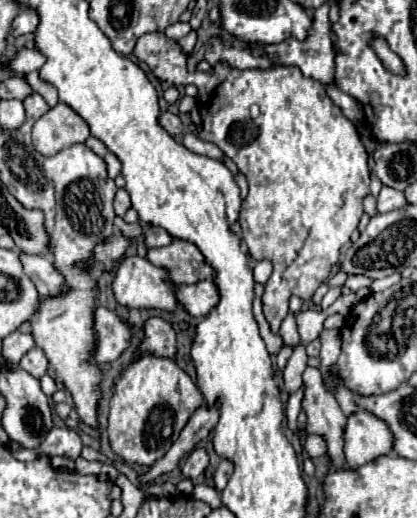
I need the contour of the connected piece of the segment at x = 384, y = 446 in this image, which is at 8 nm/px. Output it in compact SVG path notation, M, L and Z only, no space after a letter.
M358 411L348 417L344 429L344 453L350 469L358 469L376 457L390 455L394 445L392 431L386 421L380 421L374 413Z

